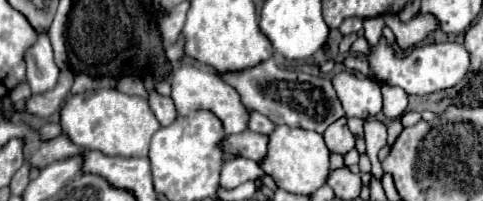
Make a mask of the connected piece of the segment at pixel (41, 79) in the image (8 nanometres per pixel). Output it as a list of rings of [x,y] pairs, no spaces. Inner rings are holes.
[[[39,35],[37,41],[25,51],[27,83],[33,93],[45,93],[55,87],[59,69],[53,61],[53,49],[47,35]]]

